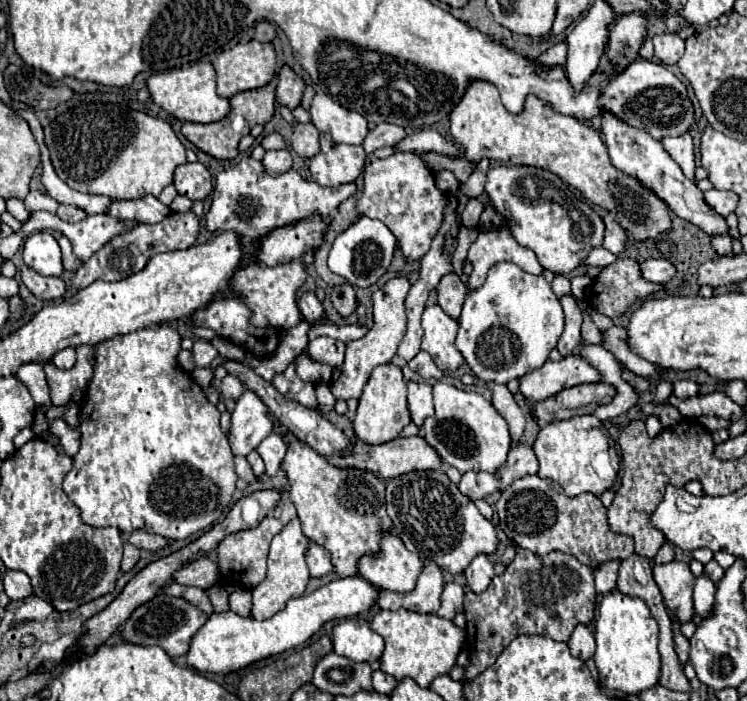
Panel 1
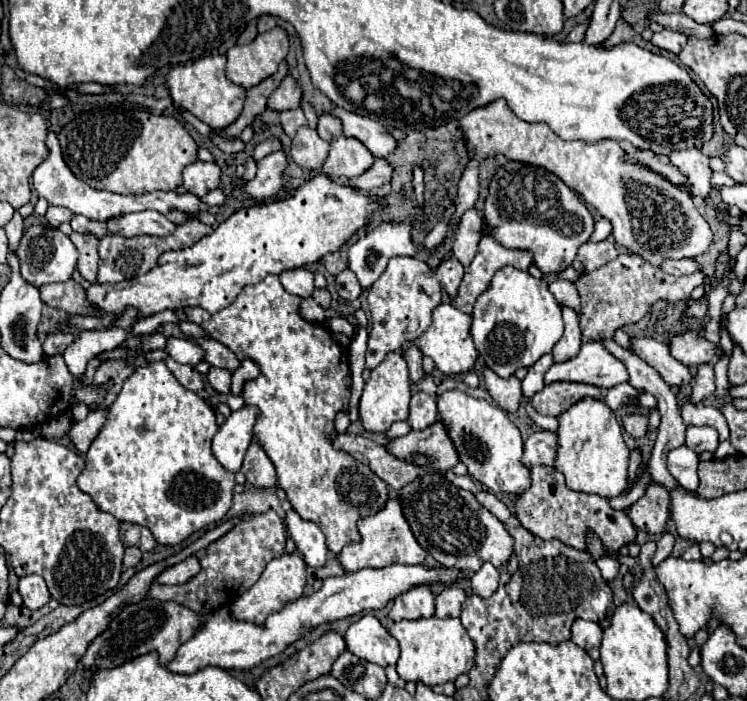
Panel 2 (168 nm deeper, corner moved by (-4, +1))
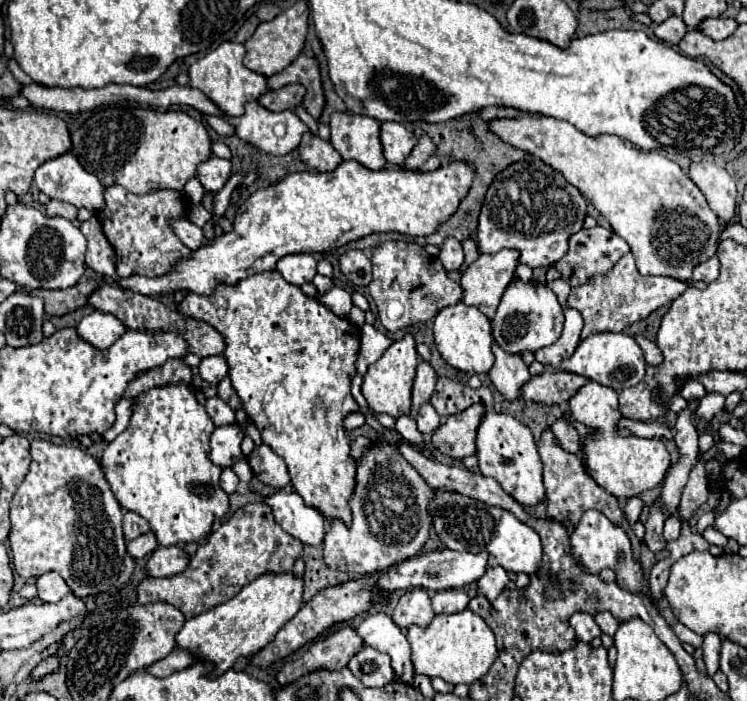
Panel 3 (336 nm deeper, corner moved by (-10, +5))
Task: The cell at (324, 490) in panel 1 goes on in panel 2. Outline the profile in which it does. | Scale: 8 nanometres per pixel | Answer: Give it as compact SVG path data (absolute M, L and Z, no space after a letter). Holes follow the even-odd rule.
M267 275L263 281L255 285L243 287L237 299L217 311L209 313L201 307L183 307L187 321L197 323L209 337L227 345L239 361L251 359L261 369L259 377L247 381L243 385L243 401L245 405L253 405L259 409L259 417L255 421L253 433L259 439L261 447L273 461L277 469L279 487L287 493L291 507L307 521L313 521L321 527L327 537L327 547L337 555L345 543L357 541L357 519L365 515L377 513L385 501L389 499L389 489L383 479L373 475L369 467L355 461L349 453L333 447L333 439L337 431L333 427L333 419L339 411L349 409L349 389L351 389L351 371L349 371L349 349L333 341L333 331L323 323L311 323L299 313L299 295L287 293L277 275Z

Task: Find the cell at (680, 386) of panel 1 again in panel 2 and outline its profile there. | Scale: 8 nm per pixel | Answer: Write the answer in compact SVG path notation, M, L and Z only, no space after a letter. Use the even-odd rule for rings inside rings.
M687 397L681 401L681 417L687 425L709 425L713 429L717 429L719 433L719 441L729 439L729 427L727 421L723 417L723 413L717 407L705 405L705 403L697 403L691 405L687 401Z

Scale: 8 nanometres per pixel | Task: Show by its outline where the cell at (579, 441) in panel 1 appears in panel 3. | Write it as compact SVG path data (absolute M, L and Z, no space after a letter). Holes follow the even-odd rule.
M589 381L583 385L575 397L569 399L571 415L587 425L591 433L581 439L581 449L585 457L581 459L587 475L605 491L617 499L627 499L653 489L659 485L669 469L669 453L661 439L641 439L641 437L621 437L619 435L619 401L611 387Z

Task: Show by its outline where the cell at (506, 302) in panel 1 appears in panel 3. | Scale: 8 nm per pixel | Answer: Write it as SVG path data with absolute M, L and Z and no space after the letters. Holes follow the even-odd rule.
M515 279L513 283L507 285L501 303L497 307L495 317L491 319L493 323L493 339L503 351L511 355L523 355L525 351L535 353L541 347L553 345L561 331L563 331L563 309L557 301L557 295L545 285L545 283L535 283L535 281L521 281Z

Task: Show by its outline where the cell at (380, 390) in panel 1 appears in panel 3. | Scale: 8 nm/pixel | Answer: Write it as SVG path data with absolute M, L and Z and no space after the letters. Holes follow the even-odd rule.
M405 335L401 341L393 341L391 347L381 355L379 361L375 361L373 365L369 365L361 391L363 397L367 399L369 407L375 413L387 413L391 417L401 417L401 415L409 415L411 409L411 387L413 387L413 379L415 379L415 367L419 363L419 355L415 351L415 341L411 335Z

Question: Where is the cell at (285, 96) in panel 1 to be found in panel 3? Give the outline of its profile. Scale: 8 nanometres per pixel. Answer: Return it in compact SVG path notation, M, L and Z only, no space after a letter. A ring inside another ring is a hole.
M299 83L281 87L275 91L275 101L273 101L273 91L267 91L265 95L259 97L259 103L263 107L267 107L269 111L285 111L285 109L295 109L297 105L301 105L305 95L305 87Z

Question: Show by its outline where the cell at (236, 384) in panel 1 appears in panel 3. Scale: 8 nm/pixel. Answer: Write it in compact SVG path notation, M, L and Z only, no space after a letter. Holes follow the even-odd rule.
M213 355L213 357L205 357L199 365L199 375L207 381L217 385L221 379L225 379L229 373L227 361L223 359L223 355Z

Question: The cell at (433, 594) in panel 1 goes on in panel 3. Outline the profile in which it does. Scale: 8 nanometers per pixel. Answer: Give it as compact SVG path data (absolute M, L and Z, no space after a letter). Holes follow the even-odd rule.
M425 589L407 591L399 599L395 613L393 613L393 621L401 629L407 629L409 625L429 625L433 617L435 617L435 613L431 607L431 597Z

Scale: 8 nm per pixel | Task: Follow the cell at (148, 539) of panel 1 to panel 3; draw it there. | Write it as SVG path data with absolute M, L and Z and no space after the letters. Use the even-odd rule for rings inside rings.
M127 511L123 515L123 531L125 531L125 539L131 541L131 539L137 539L139 535L145 535L147 531L151 531L151 527L141 515Z

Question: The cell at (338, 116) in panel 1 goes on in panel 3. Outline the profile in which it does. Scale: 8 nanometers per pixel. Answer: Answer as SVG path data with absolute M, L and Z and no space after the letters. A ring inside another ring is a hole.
M381 123L381 145L387 163L401 165L415 147L417 139L401 123Z

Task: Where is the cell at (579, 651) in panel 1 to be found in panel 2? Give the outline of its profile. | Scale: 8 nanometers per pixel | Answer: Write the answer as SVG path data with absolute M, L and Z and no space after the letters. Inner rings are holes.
M577 619L571 627L571 641L585 651L589 651L591 647L599 647L601 645L601 635L603 635L603 631L595 621Z

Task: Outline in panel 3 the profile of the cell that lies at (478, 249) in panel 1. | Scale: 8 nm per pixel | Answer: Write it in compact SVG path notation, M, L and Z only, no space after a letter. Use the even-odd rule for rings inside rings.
M501 249L497 253L481 253L479 259L461 273L463 303L477 307L491 319L517 265L519 251Z

